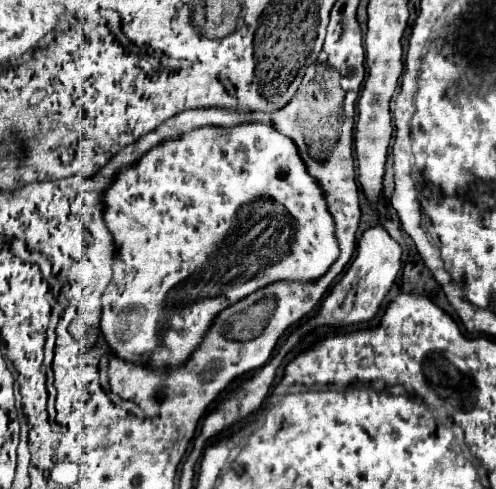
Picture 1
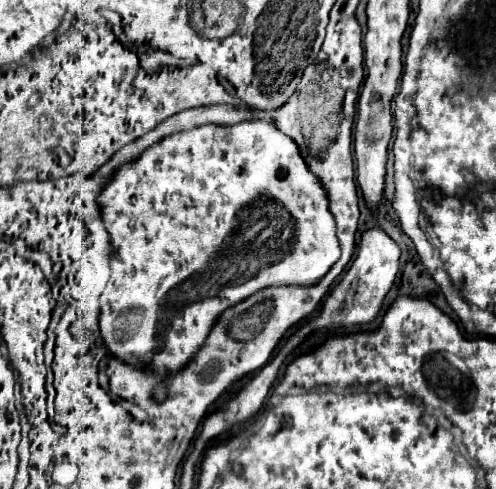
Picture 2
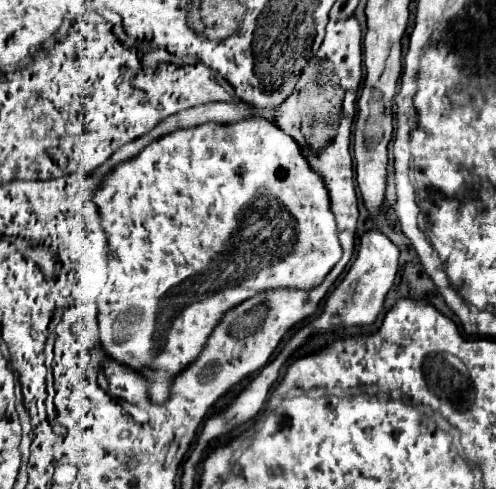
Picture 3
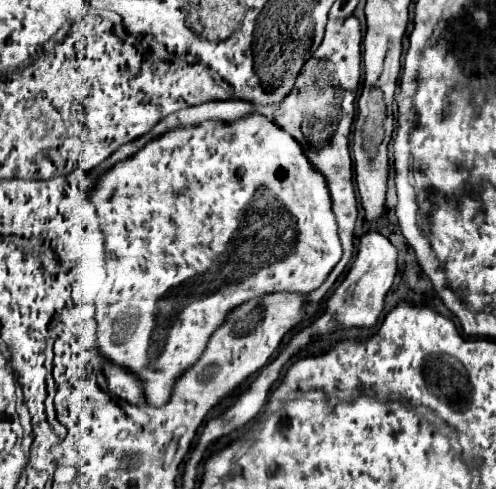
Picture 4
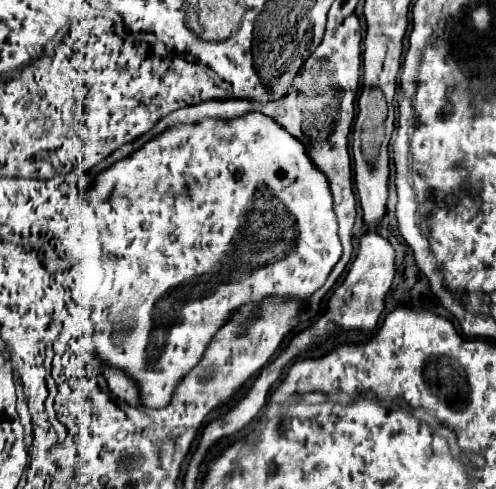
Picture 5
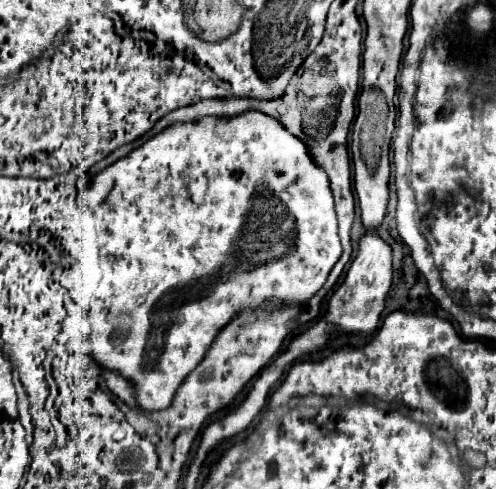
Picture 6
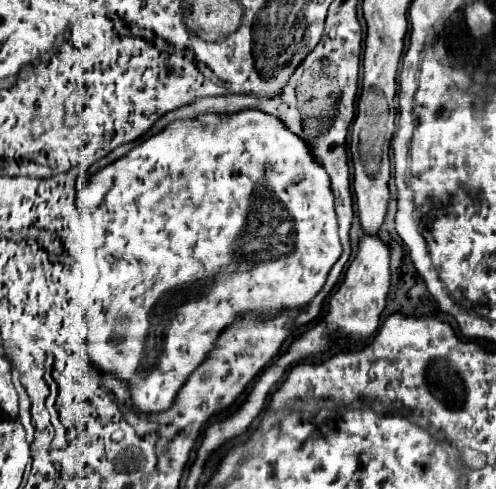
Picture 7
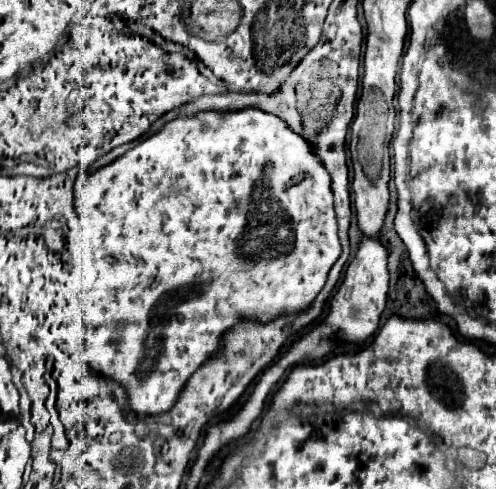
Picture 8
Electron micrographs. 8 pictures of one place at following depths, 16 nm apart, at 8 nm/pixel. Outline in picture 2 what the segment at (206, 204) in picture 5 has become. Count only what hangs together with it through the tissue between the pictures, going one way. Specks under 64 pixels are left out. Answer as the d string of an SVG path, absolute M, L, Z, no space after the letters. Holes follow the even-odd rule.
M246 120L234 126L204 124L192 130L166 136L164 140L146 148L140 158L116 168L116 172L106 180L104 188L98 192L96 202L100 206L100 218L106 232L110 234L110 246L112 246L110 280L98 298L100 340L112 358L142 368L146 374L152 374L158 380L152 388L154 402L166 400L168 394L166 380L196 356L196 352L202 348L204 340L208 338L210 330L214 328L214 324L218 322L224 310L270 286L316 286L324 278L324 274L328 274L332 264L340 258L336 222L328 208L328 196L320 178L310 172L294 140L266 120Z

